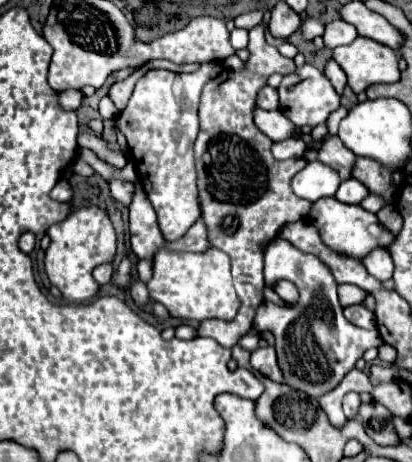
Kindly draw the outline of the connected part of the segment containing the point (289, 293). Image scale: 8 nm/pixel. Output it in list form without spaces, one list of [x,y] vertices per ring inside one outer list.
[[[279,280],[279,282],[275,284],[275,292],[277,292],[285,302],[289,302],[289,304],[295,304],[295,302],[299,300],[299,292],[297,292],[295,284],[291,284],[291,282],[287,282],[287,280]]]

